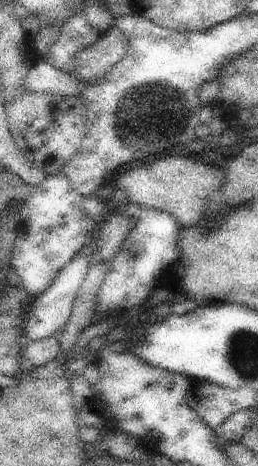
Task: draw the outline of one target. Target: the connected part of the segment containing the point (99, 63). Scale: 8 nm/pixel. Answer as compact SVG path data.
M112 26L102 33L99 41L75 54L75 70L69 74L84 84L102 82L130 49L129 40Z

